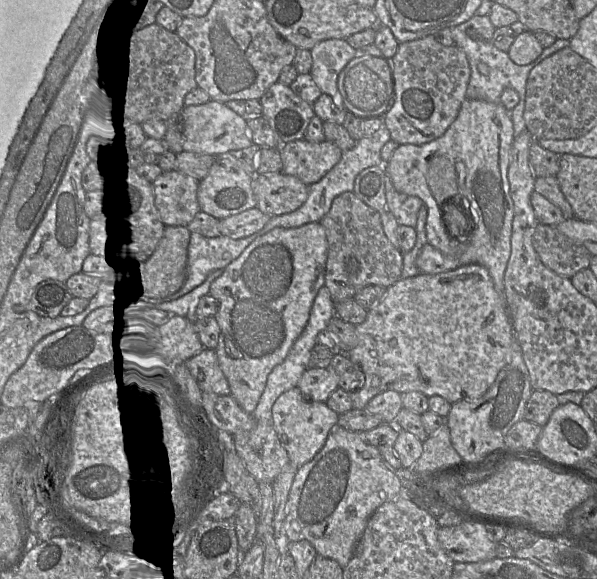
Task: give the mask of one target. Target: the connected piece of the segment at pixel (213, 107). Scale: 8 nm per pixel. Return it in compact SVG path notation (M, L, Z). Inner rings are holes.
M210 100L201 105L185 106L180 112L180 120L185 151L218 156L253 144L247 120L219 101Z

